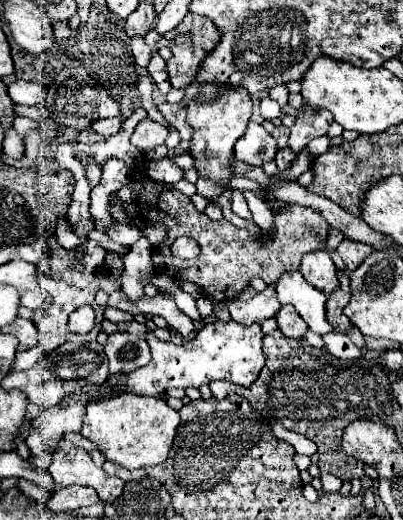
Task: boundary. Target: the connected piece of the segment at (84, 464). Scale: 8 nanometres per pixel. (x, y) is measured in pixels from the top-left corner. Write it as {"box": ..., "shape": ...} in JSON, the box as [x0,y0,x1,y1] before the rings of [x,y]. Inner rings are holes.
{"box":[49,439,125,503],"shape":[[[61,439],[61,443],[53,453],[49,473],[53,475],[55,491],[69,485],[87,485],[97,491],[103,503],[115,501],[125,487],[121,479],[109,477],[101,467],[97,467],[85,449],[65,439]]]}

